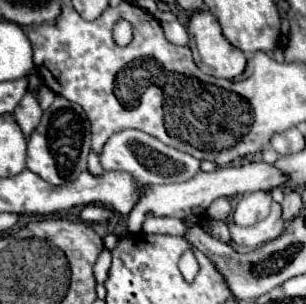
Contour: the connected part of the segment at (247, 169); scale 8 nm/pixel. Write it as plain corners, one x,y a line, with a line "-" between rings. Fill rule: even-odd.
252,161
252,163
240,165
240,167
218,167
212,173
200,171
198,175
194,175
192,179
188,179
184,183
154,185
152,193
148,193
148,197
144,197
144,201
140,201
140,205
136,205
136,209
132,209
132,213
128,214
127,230
134,235
140,233
146,213
184,219
188,213
206,213
210,203
218,197
234,197
234,195
244,195
244,193
252,193
252,191
270,191
274,187
284,187
288,183
288,179
290,177
284,171
280,171
278,167
274,167
270,163

